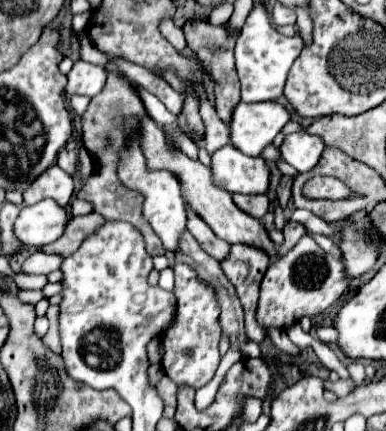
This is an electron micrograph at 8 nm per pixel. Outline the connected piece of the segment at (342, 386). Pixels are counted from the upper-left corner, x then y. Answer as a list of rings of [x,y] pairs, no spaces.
[[[351,378],[346,380],[339,379],[337,382],[330,382],[330,380],[324,380],[324,388],[326,390],[333,391],[337,397],[341,398],[347,396],[359,385],[357,385]]]

